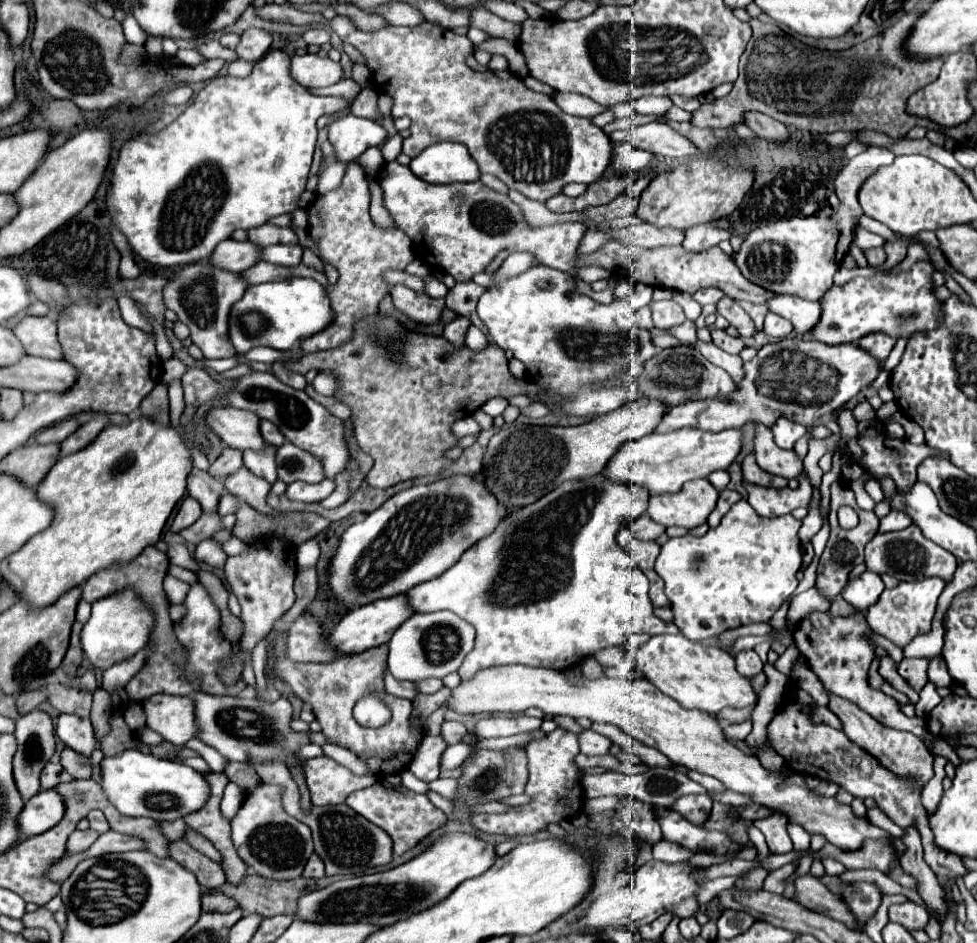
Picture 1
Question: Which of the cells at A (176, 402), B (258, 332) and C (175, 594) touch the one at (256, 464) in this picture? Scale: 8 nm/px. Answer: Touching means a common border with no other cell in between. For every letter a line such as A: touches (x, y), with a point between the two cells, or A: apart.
A: apart
B: apart
C: apart

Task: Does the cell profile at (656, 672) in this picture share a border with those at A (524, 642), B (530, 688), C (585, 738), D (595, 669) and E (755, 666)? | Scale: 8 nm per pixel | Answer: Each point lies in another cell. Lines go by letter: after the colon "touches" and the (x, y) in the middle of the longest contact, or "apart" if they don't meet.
A: touches (667, 633)
B: touches (676, 700)
C: apart
D: apart
E: touches (738, 671)

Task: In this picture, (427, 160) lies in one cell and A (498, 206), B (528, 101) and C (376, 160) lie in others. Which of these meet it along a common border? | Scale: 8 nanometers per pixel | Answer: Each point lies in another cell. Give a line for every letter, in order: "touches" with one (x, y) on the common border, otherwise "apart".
A: touches (439, 183)
B: touches (456, 142)
C: apart

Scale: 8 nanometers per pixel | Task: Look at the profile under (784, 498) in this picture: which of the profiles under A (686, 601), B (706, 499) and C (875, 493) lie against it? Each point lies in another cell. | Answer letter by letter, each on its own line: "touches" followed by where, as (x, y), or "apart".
A: touches (763, 516)
B: apart
C: apart

